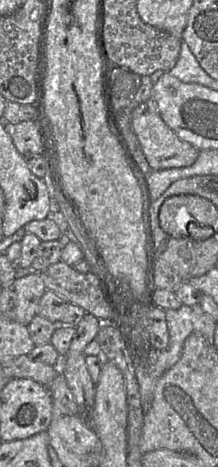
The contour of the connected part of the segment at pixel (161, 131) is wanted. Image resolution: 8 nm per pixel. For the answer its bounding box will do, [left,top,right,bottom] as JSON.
[131,97,200,170]

